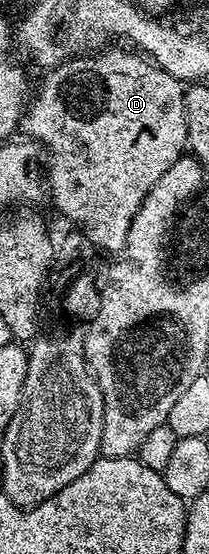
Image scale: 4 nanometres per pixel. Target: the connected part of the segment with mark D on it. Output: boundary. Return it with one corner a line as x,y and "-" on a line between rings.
105,47
102,48
100,51
93,51
90,52
88,55
82,55
79,57
70,57
67,61
62,61
50,68
48,70
49,73
46,75
45,78
41,81
41,86
36,86
35,89
35,96
30,100
26,110
25,110
25,116
21,118
21,123
19,126
20,132
24,134
28,140
36,143
42,150
45,149
47,152
50,153
49,157
49,170
46,168
43,173
44,180
47,182
47,197
50,197
51,200
53,200
53,205
55,208
58,209
59,212
62,213
63,216
66,217
69,221
74,221
77,225
82,225
83,228
85,228
85,231
83,231
84,236
88,238
90,241
93,240
95,244
98,245
101,249
110,249
111,252
120,254
122,250
124,250
125,244
127,243
127,231
131,227
131,219
135,219
135,211
139,211
139,207
143,203
143,199
147,195
147,191
151,191
151,187
155,187
155,182
158,181
159,178
163,176
163,174
170,169
170,167
177,162
177,160
180,157
186,156
187,153
187,146
189,144
189,140
187,139
187,115
185,114
185,90
186,86
182,84
182,82
179,82
175,80
173,76
171,76
170,73
167,71
163,71
159,68
159,66
153,64
152,61
149,60
148,57
142,55
140,52
134,51
132,48
129,47
121,47
125,49
113,49
114,47

